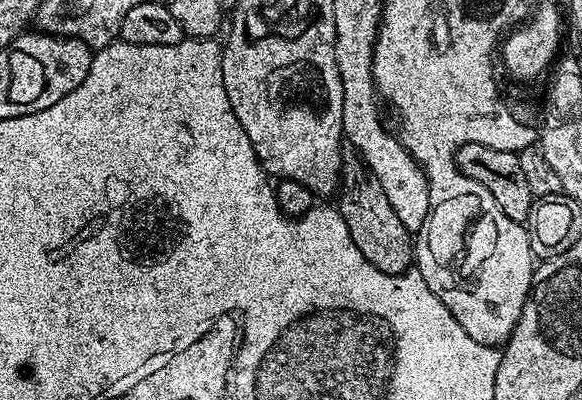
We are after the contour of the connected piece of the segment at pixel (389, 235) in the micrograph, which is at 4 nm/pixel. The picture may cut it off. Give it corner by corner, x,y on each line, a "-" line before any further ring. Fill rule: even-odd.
347,148
343,151
343,176
341,179
341,189
338,191
337,209
339,215
345,220
345,228
349,228
349,236
353,236
353,244
361,251
361,256
386,274
406,274
413,266
413,234
401,224
401,219
397,212
393,212
389,199
385,197
385,188
381,188
381,180
373,176
369,164
359,155
358,150

